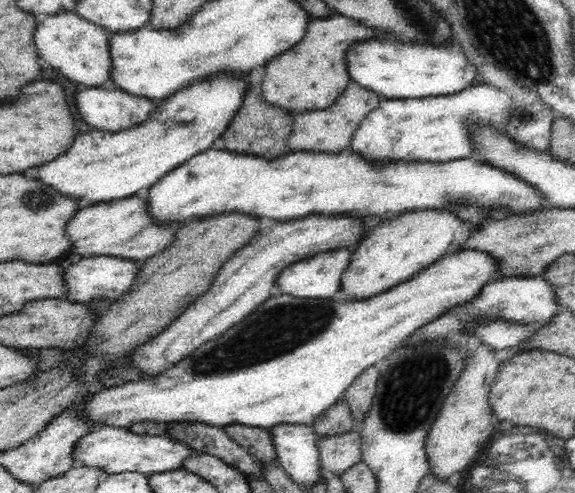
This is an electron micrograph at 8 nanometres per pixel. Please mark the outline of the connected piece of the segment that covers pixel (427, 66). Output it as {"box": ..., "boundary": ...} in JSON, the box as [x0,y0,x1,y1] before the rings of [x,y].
{"box":[345,40,477,99],"boundary":[[[369,40],[369,42],[361,42],[355,46],[348,46],[349,52],[345,53],[346,72],[352,82],[359,84],[361,87],[367,88],[369,91],[376,92],[383,99],[406,99],[406,98],[425,98],[428,96],[450,95],[459,90],[467,88],[475,78],[477,78],[477,66],[473,64],[473,60],[467,58],[467,54],[463,52],[461,44],[455,40],[455,44],[451,44],[451,48],[419,48],[419,44],[395,44],[393,40]]]}

